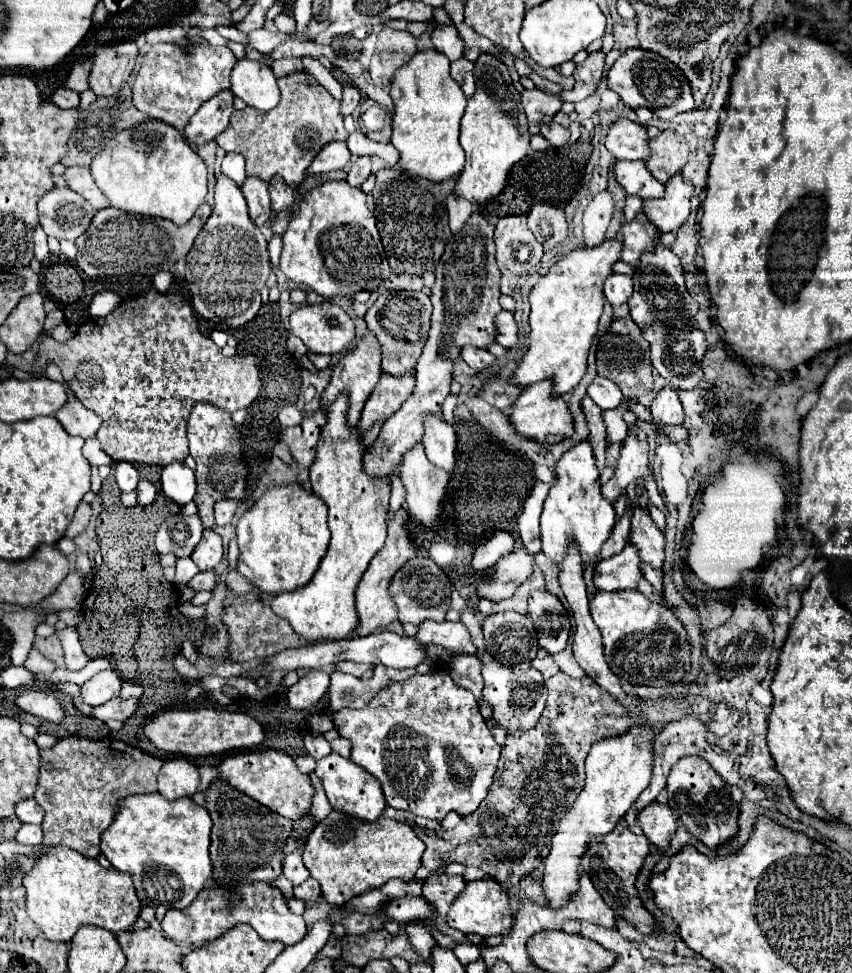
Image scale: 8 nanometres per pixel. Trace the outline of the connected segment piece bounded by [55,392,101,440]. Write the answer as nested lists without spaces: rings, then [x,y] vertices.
[[[69,392],[69,402],[55,414],[55,418],[71,436],[79,436],[85,440],[93,438],[101,426],[99,416],[83,408],[83,404],[71,392]]]

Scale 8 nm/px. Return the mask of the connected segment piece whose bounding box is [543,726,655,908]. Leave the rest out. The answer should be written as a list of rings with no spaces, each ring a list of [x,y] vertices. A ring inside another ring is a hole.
[[[631,726],[625,736],[611,736],[591,746],[585,760],[585,788],[581,790],[569,812],[561,818],[559,830],[553,836],[551,852],[545,862],[543,888],[547,894],[547,904],[551,908],[561,908],[577,890],[581,872],[579,858],[587,850],[589,842],[595,842],[603,834],[611,832],[615,824],[625,816],[633,800],[647,788],[651,780],[651,756],[655,756],[653,740],[655,732],[651,732],[649,726]],[[639,728],[647,732],[639,732]]]

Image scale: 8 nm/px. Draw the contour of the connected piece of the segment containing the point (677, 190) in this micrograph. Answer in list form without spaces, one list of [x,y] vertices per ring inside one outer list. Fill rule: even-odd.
[[[675,174],[665,184],[665,196],[657,200],[645,200],[643,212],[661,232],[679,230],[691,212],[691,194],[693,184],[681,174]]]

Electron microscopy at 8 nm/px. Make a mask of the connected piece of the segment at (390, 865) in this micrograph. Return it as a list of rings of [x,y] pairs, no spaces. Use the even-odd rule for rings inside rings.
[[[331,812],[309,834],[303,846],[303,862],[311,876],[319,880],[323,898],[329,904],[341,906],[371,888],[381,888],[391,878],[413,880],[423,852],[425,844],[409,824],[385,816],[375,822],[361,822],[343,812]]]

